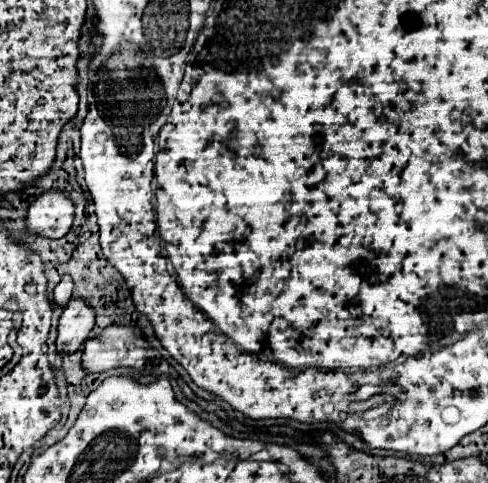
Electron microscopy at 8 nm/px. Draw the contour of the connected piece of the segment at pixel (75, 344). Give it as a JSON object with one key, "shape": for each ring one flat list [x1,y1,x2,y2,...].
{"shape":[[72,298,58,322,58,338,56,338,58,350,64,352,64,356,74,354,86,342,92,328,94,328,92,308,82,300]]}

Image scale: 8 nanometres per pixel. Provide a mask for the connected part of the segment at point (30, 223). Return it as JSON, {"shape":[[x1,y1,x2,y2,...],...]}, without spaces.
{"shape":[[46,192,38,196,26,216,28,234,44,238,62,238,68,234,74,218,74,204,62,192]]}

